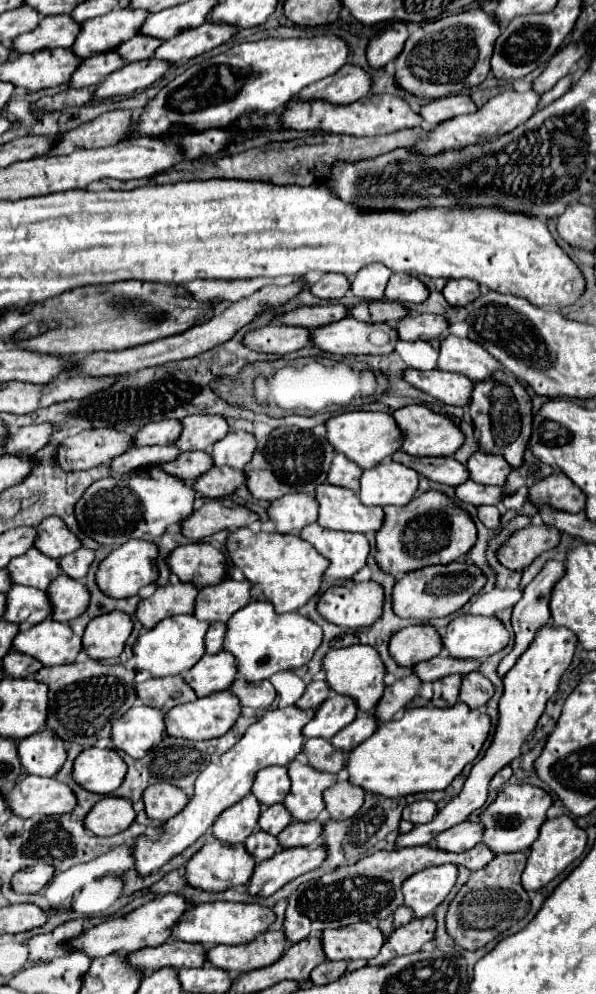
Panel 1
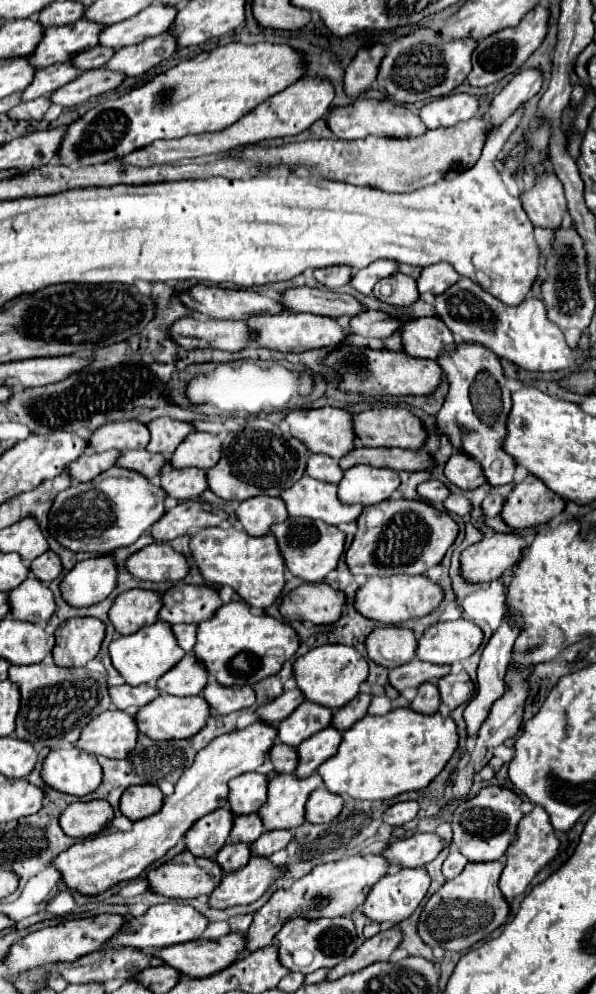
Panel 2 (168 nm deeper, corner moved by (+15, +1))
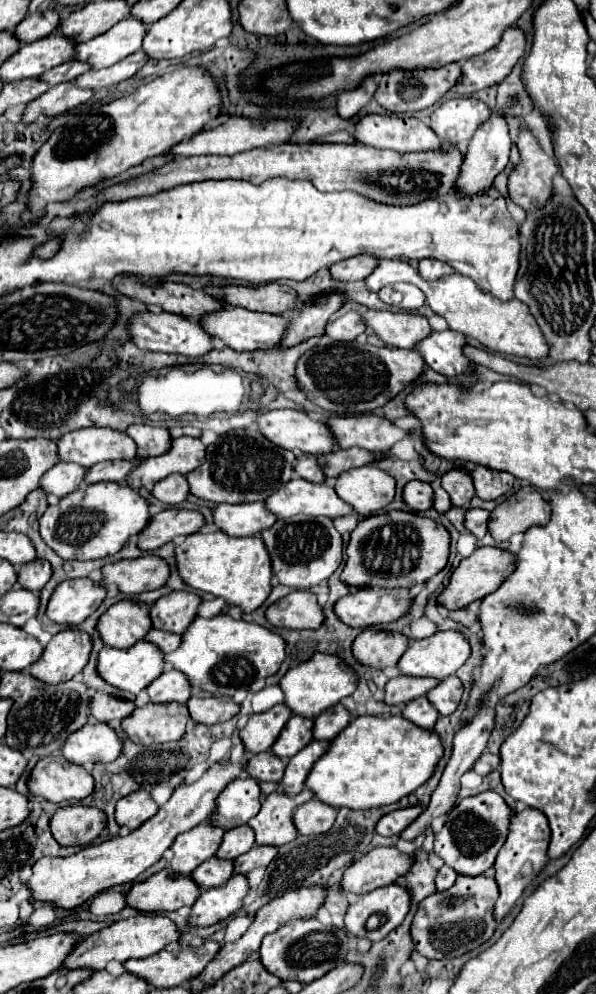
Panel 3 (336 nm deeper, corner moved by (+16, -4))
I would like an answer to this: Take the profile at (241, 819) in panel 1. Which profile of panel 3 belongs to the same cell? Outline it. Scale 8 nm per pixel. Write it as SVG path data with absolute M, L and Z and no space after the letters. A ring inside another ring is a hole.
M202 823L178 835L170 847L174 853L168 863L170 871L178 875L188 875L188 871L194 871L200 863L204 863L204 859L210 859L218 851L222 835L224 831L210 823Z

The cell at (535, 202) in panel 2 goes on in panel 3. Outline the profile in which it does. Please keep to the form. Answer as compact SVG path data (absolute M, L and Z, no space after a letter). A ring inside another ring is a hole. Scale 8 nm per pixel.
M520 129L516 147L520 153L520 165L516 165L508 177L510 197L516 205L520 205L526 211L532 209L532 205L542 207L544 199L548 199L548 195L552 195L552 177L558 173L558 165L556 165L554 157L550 157L542 151L540 143L536 141L536 137L528 129Z

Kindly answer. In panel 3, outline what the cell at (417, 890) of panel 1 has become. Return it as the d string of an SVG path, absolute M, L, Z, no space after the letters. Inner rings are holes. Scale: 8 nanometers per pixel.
M392 883L386 887L378 887L350 903L350 907L344 915L344 927L348 933L356 935L358 939L366 937L372 943L376 943L376 941L384 939L384 935L388 935L392 929L396 929L404 921L408 907L410 907L410 893L402 885Z

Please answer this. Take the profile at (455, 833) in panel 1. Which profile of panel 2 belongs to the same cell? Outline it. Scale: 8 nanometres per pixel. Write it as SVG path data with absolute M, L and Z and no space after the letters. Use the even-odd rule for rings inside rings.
M417 832L405 840L395 840L385 848L383 856L391 866L397 868L421 868L437 858L437 854L445 848L447 840L437 834Z

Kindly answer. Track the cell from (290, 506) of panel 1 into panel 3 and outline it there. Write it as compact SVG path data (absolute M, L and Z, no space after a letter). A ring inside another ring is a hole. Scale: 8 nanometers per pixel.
M218 503L212 513L214 525L230 537L250 537L276 523L276 515L268 515L262 503Z

